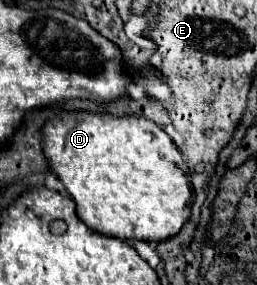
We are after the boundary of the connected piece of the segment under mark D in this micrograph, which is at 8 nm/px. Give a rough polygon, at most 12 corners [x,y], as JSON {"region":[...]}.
{"region":[[137,114],[43,124],[43,152],[95,232],[161,242],[189,168]]}

